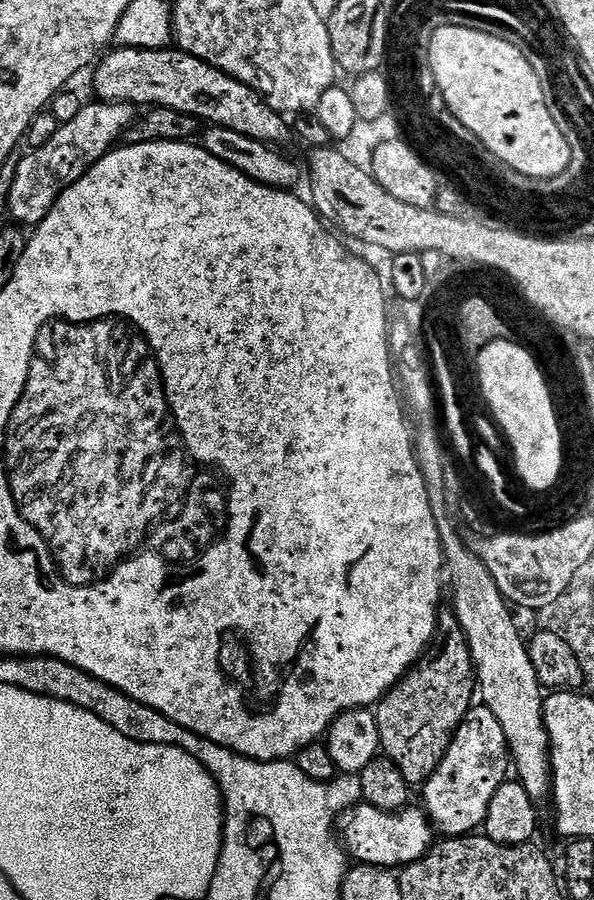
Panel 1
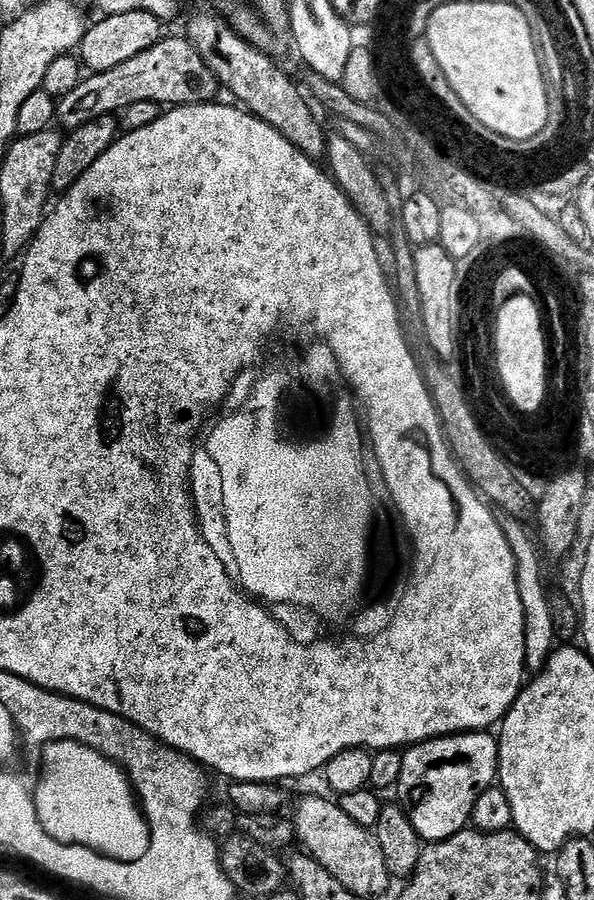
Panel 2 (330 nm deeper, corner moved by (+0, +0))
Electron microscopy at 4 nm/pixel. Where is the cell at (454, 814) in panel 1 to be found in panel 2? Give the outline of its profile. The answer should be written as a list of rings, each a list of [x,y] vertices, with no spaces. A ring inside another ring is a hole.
[[[488,730],[461,732],[455,736],[437,736],[435,740],[411,745],[403,753],[403,757],[398,791],[408,796],[407,816],[424,842],[449,840],[451,836],[465,831],[469,827],[472,811],[479,796],[497,783],[500,770],[500,746],[497,737]]]

